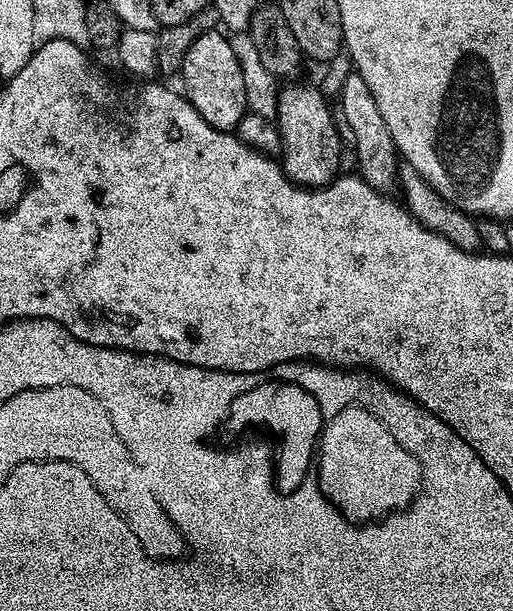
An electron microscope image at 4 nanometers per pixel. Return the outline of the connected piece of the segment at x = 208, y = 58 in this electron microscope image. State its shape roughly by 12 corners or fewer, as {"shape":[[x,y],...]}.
{"shape":[[224,31],[191,42],[179,71],[203,122],[233,132],[247,111]]}

